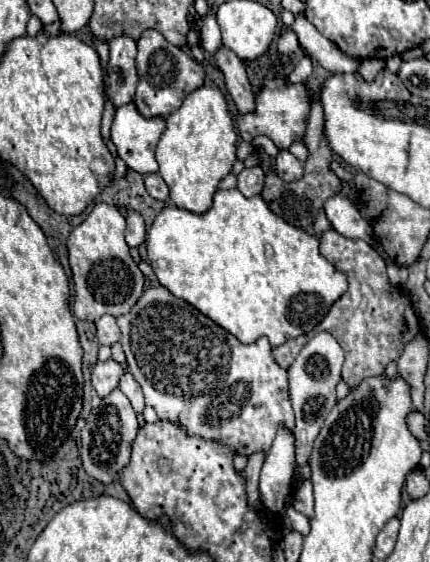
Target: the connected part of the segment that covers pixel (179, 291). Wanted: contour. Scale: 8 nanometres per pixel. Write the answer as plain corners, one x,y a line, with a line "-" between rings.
217,189
213,205
203,215
169,205
155,217
145,237
147,259
159,283
177,299
187,301
241,343
267,337
271,347
311,333
331,305
347,291
347,275
337,271
321,253
319,239
277,217
261,195
245,197
239,189

